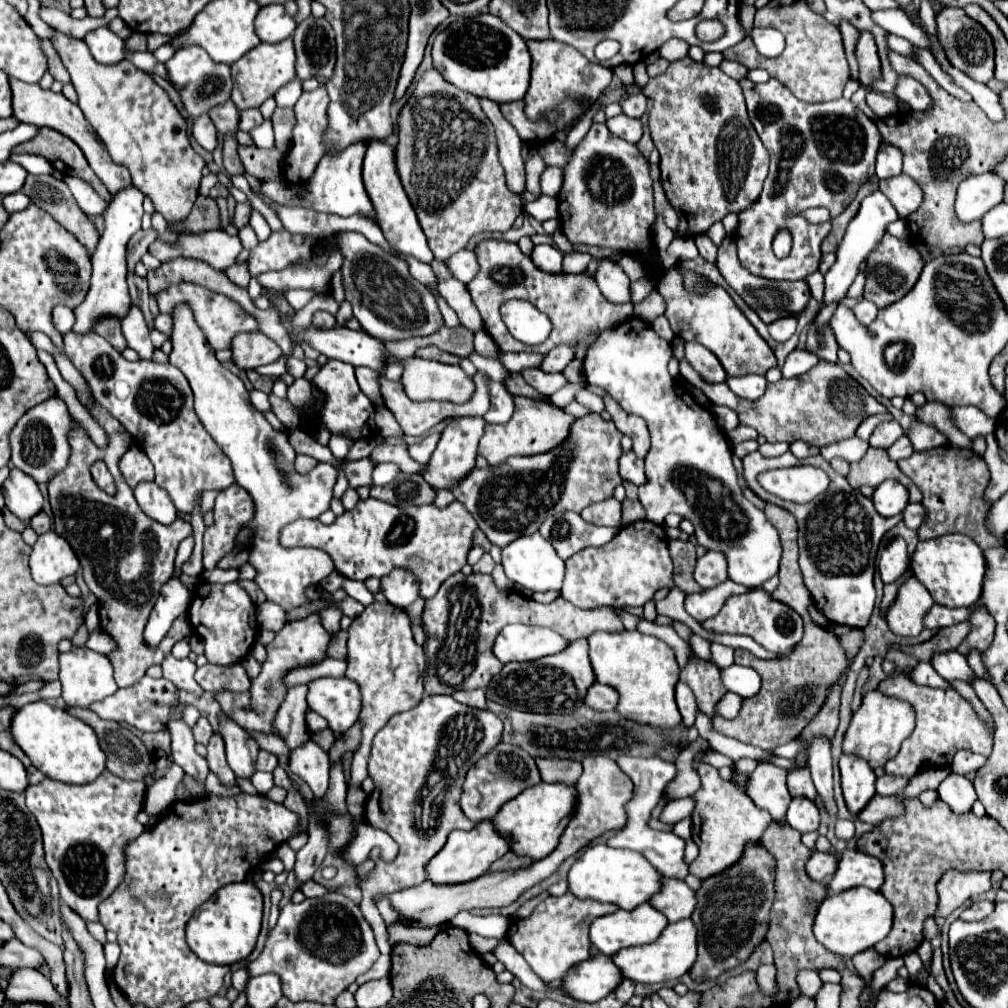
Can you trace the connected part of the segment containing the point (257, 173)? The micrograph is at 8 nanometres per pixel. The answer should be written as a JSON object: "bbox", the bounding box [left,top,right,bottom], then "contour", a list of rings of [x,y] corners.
{"bbox":[239,146,283,180],"contour":[[[239,146],[239,158],[245,166],[245,172],[259,178],[259,180],[279,180],[281,178],[281,164],[283,154],[277,146],[271,150],[261,150],[257,146]]]}

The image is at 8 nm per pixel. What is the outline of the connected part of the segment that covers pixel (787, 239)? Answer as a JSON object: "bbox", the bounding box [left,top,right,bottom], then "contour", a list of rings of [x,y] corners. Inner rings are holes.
{"bbox":[773,230,791,258],"contour":[[[781,230],[781,232],[775,236],[775,240],[773,240],[773,250],[775,250],[775,256],[777,256],[777,258],[785,258],[785,256],[789,254],[789,250],[791,250],[791,236],[789,236],[789,232]]]}

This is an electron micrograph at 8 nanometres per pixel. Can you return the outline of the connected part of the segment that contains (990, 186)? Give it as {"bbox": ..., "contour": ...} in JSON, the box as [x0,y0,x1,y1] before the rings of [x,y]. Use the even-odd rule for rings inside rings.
{"bbox":[957,174,1005,222],"contour":[[[979,174],[969,176],[961,182],[957,192],[957,216],[963,222],[973,222],[983,218],[993,206],[1003,202],[1005,180],[997,174]]]}

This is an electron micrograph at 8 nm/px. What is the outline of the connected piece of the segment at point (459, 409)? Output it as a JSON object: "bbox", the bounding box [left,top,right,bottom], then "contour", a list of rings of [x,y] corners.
{"bbox":[379,372,489,436],"contour":[[[477,372],[473,376],[475,380],[475,394],[471,396],[471,400],[463,402],[463,404],[453,404],[453,402],[439,402],[439,400],[425,400],[425,402],[413,402],[403,386],[401,386],[401,380],[387,380],[385,376],[379,376],[379,390],[381,390],[381,396],[383,396],[383,402],[385,406],[391,410],[391,414],[395,416],[395,420],[399,422],[401,430],[405,436],[423,436],[427,434],[435,424],[439,424],[441,420],[445,418],[461,418],[461,416],[483,416],[487,410],[489,410],[489,388],[487,388],[487,374],[483,372]]]}

